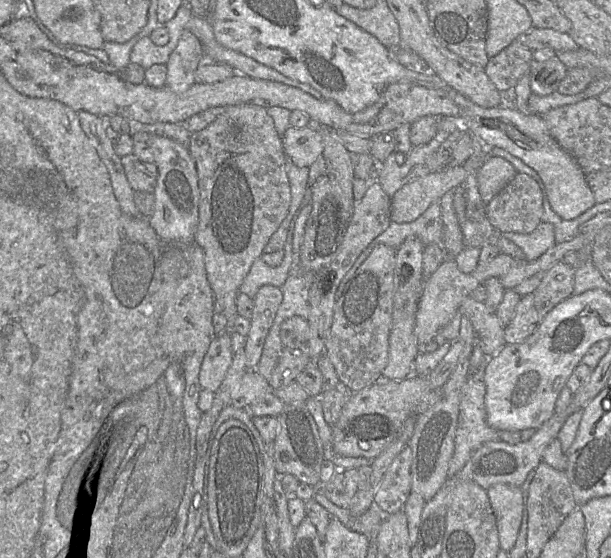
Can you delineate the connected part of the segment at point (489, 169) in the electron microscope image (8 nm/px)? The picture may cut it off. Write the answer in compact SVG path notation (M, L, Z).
M487 157L477 174L482 200L488 205L517 174L515 167L502 157Z

